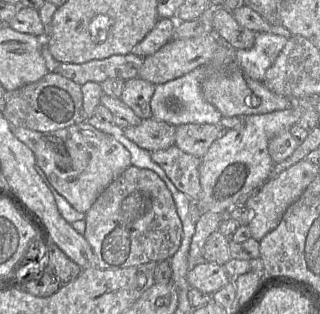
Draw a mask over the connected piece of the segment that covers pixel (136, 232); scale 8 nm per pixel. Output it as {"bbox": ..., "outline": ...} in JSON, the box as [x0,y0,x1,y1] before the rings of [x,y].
{"bbox":[84,165,182,269],"outline":[[[130,165],[97,197],[85,213],[84,237],[100,269],[121,269],[169,260],[179,249],[182,222],[171,192],[153,171]]]}

